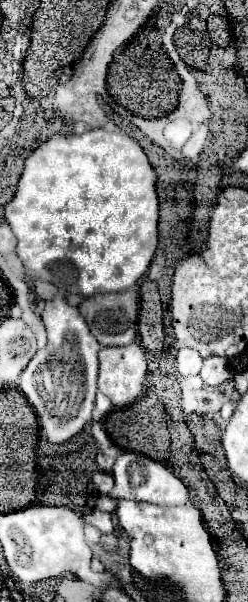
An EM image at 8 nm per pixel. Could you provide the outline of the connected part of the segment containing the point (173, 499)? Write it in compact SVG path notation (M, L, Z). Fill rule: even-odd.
M131 451L121 453L113 465L113 477L115 477L115 487L107 497L151 501L157 505L185 505L189 501L189 489L183 485L183 481L177 479L171 471L167 471L165 465L149 457L143 457L141 453L131 453Z

